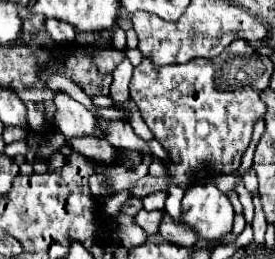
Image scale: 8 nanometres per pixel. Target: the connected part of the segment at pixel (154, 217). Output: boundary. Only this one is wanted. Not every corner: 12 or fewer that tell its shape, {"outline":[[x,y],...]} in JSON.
{"outline":[[146,210],[134,216],[148,234],[162,222],[164,210]]}

